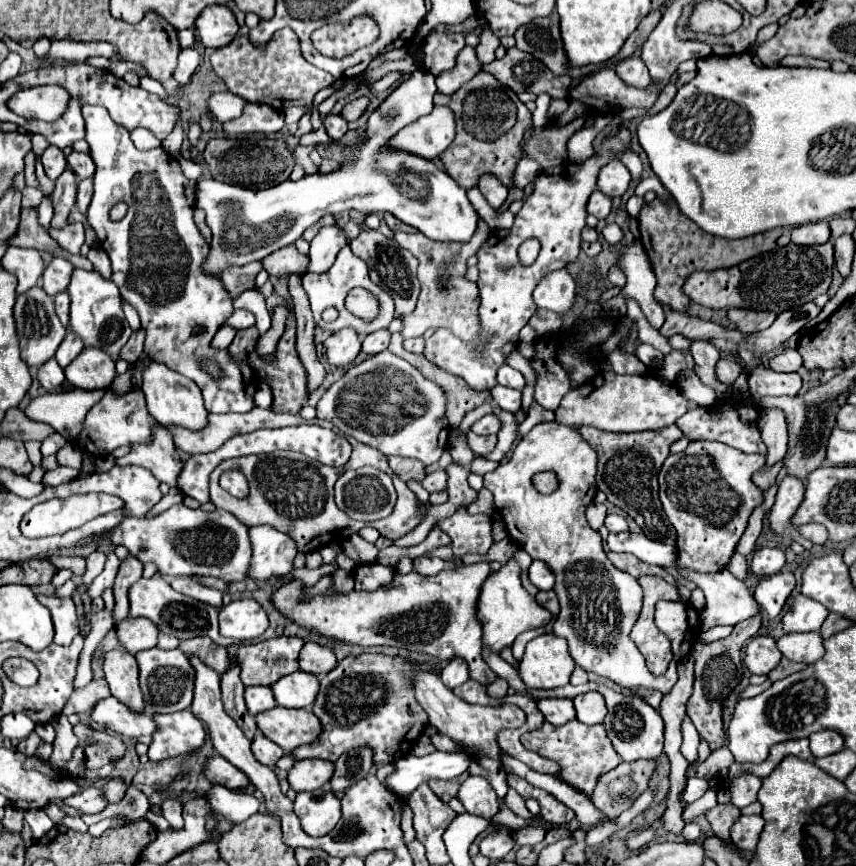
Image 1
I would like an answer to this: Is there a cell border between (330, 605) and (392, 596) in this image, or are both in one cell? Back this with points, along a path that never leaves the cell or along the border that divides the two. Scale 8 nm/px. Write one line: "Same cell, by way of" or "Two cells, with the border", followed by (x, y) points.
Same cell, by way of (361, 616)

